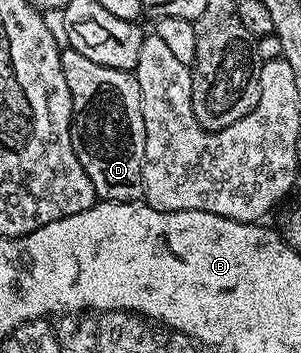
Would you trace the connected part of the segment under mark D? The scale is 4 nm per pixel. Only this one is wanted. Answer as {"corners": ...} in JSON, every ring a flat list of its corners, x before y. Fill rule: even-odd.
{"corners":[[64,46,59,52,65,85,71,94,71,140,77,161,89,173,100,200,134,203,144,198,143,163,146,161,145,117,142,116,141,85,134,74,89,61,77,49]]}

